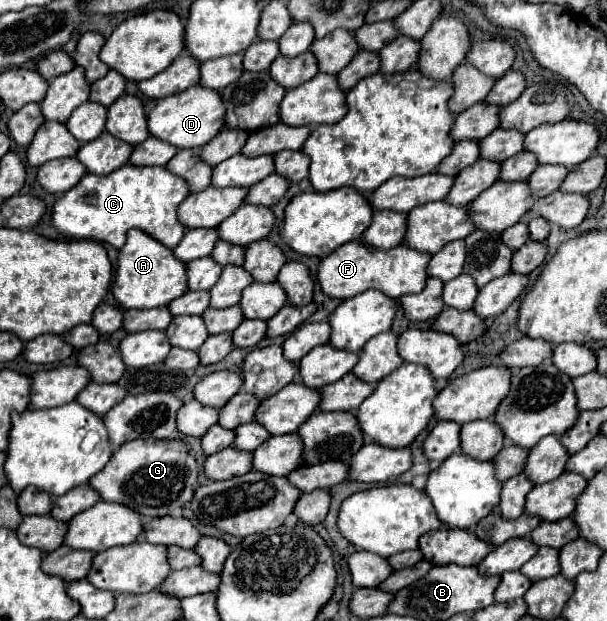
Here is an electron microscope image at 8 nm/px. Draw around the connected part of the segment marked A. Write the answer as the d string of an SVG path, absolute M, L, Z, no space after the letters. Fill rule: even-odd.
M139 230L127 232L127 242L119 250L117 270L111 284L113 298L125 310L131 310L131 308L147 310L147 308L167 306L171 300L185 294L185 286L187 286L185 264L177 260L169 248L165 248L145 232L139 232Z

